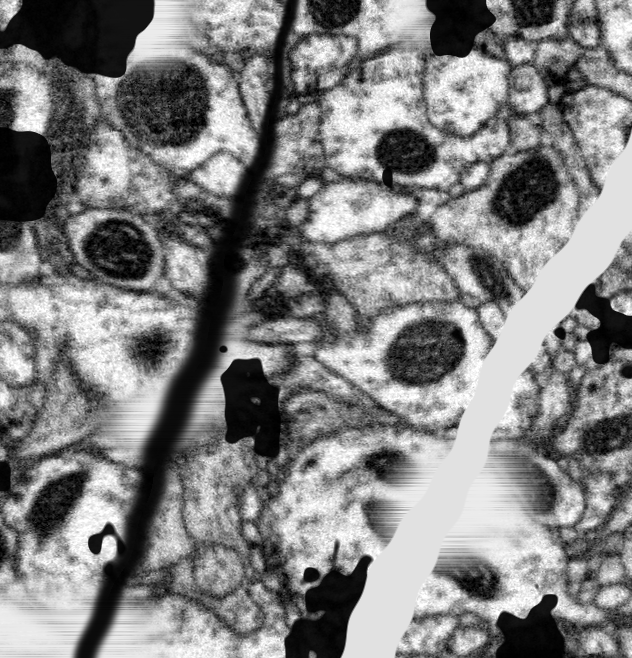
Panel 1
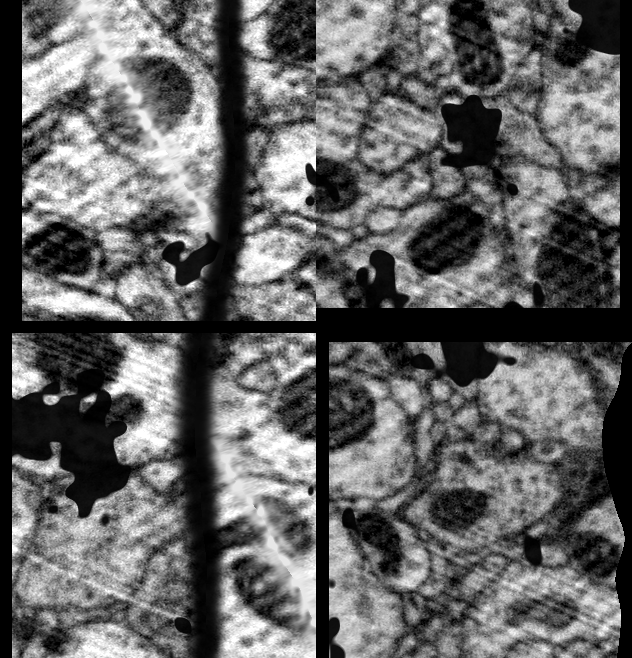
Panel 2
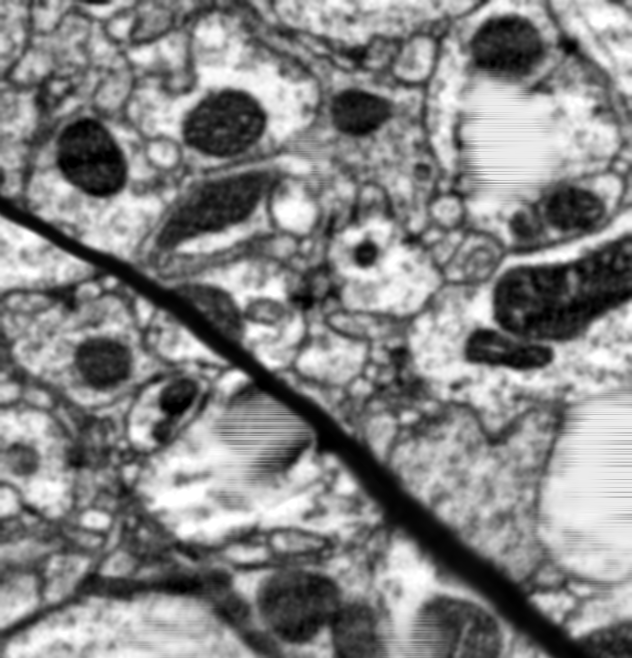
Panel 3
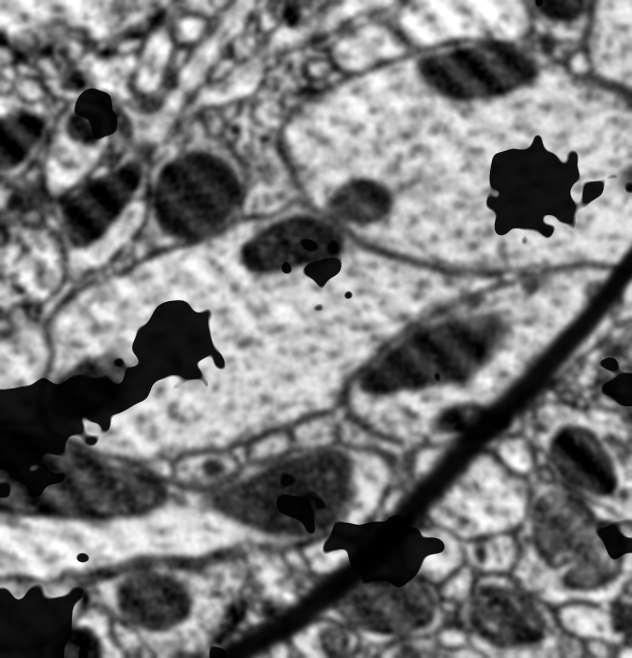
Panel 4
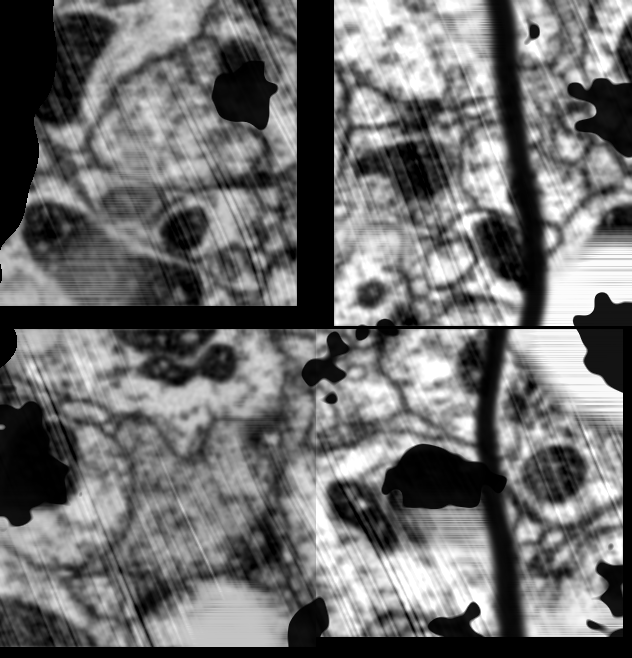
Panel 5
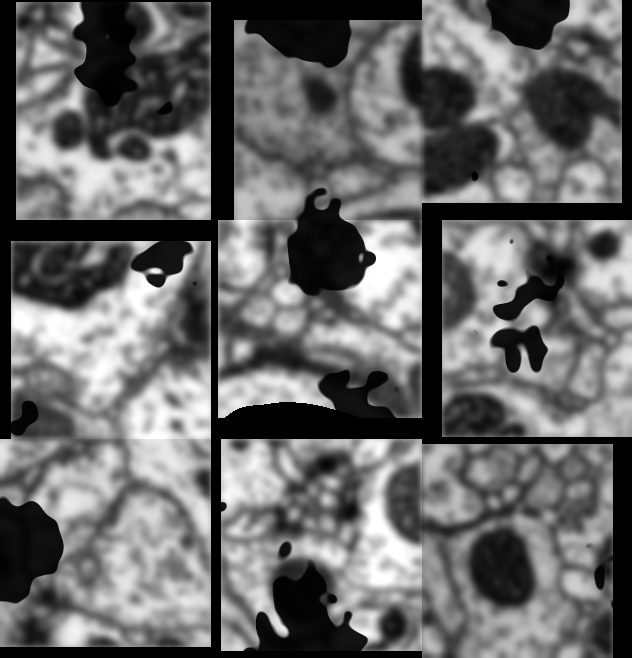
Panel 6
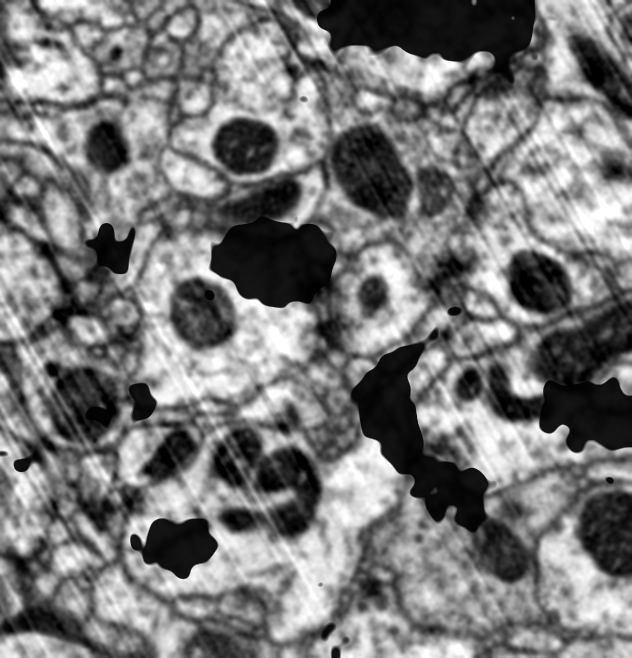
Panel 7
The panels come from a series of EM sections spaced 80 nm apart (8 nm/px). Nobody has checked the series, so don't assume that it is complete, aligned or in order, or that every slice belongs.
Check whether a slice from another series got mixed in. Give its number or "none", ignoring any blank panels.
4

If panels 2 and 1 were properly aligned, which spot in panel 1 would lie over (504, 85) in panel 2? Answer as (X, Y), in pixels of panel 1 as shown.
(557, 23)

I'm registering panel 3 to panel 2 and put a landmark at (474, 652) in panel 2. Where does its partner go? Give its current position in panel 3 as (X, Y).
(59, 499)

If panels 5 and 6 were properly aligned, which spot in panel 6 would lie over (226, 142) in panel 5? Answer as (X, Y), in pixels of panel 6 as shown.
(88, 568)

